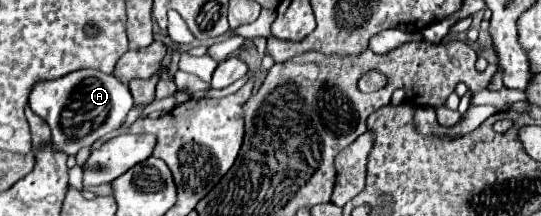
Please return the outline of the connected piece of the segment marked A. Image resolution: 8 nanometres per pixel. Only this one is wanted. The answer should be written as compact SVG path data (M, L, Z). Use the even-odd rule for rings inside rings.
M80 69L58 79L38 81L30 91L30 109L50 125L52 141L68 155L118 129L132 105L128 85L96 69Z

